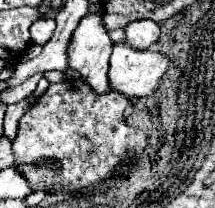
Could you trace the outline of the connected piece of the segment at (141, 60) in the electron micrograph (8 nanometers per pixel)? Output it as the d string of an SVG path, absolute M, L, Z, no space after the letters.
M116 43L110 57L110 85L130 101L152 95L166 75L170 59L160 51L138 51L126 43Z

